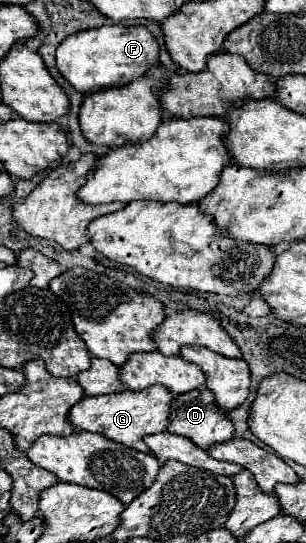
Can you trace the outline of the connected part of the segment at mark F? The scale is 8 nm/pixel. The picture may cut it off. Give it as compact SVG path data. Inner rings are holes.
M104 25L80 31L60 45L56 51L56 65L60 73L80 91L94 93L108 87L122 87L142 77L152 65L158 63L160 47L154 35L142 25Z

